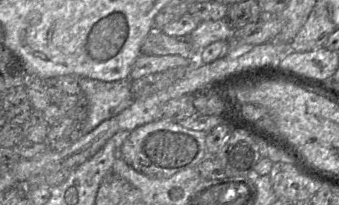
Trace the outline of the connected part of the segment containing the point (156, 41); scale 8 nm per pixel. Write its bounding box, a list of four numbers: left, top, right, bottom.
[141,31,194,57]

